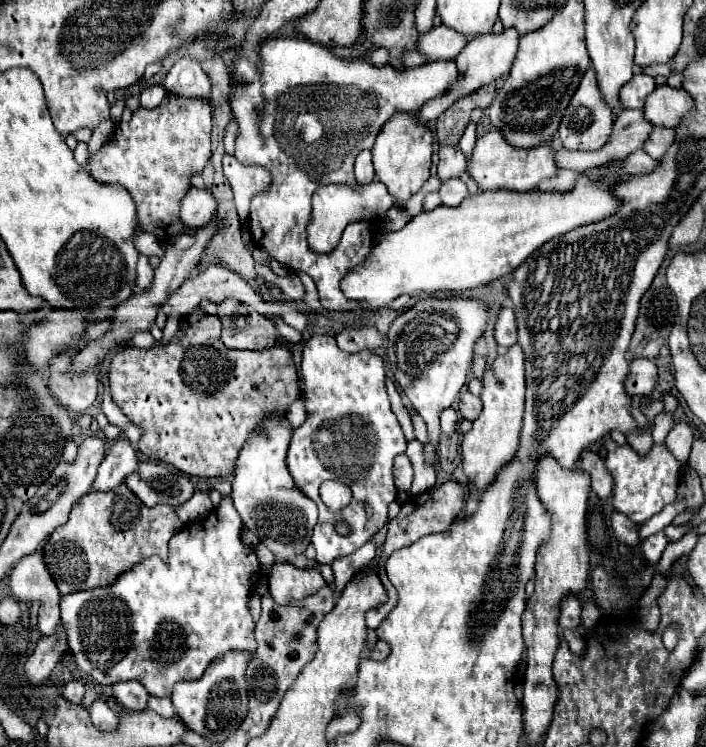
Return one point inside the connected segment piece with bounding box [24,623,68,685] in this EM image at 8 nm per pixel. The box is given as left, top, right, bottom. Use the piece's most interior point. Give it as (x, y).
(49, 650)

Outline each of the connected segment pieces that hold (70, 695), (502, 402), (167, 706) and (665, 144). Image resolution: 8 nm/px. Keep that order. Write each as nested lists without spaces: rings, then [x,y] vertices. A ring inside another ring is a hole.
[[[70,681],[70,683],[62,685],[60,691],[62,691],[62,695],[64,695],[68,701],[72,701],[72,703],[76,703],[76,705],[82,705],[84,691],[86,691],[86,689],[84,689],[84,683],[80,683],[80,681]]]
[[[516,343],[504,355],[498,355],[490,369],[486,369],[482,377],[482,413],[472,423],[472,431],[464,435],[462,441],[462,465],[468,479],[476,485],[480,493],[494,481],[494,475],[502,465],[512,461],[522,429],[522,413],[524,413],[524,353],[522,347]]]
[[[150,697],[150,701],[148,701],[148,707],[152,709],[152,711],[156,711],[158,715],[162,715],[162,717],[174,717],[174,707],[172,707],[172,701],[170,699],[158,699],[158,697]]]
[[[654,127],[648,135],[648,139],[644,141],[644,151],[654,159],[662,159],[662,155],[670,147],[670,141],[674,141],[674,129]]]

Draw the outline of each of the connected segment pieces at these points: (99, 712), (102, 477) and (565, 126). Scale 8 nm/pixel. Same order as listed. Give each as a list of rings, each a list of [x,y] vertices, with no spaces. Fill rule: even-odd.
[[[98,699],[96,703],[92,703],[88,707],[92,723],[96,729],[100,731],[116,731],[118,729],[118,717],[114,715],[114,711],[106,705],[104,699]]]
[[[124,437],[112,441],[102,465],[98,467],[98,477],[92,483],[92,491],[110,491],[124,481],[126,475],[134,473],[138,467],[138,451]]]
[[[590,67],[586,71],[586,75],[582,77],[578,91],[574,93],[574,97],[572,97],[572,101],[570,101],[562,121],[560,121],[558,135],[560,135],[562,147],[570,149],[570,151],[594,151],[594,149],[600,149],[608,141],[608,137],[612,133],[612,121],[614,121],[614,113],[606,105],[606,101],[602,99],[602,93],[598,91],[596,71],[594,71],[594,67]]]

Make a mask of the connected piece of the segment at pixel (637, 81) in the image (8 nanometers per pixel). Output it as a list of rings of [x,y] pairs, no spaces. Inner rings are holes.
[[[636,73],[622,89],[620,89],[620,101],[624,109],[642,109],[644,99],[654,91],[656,83],[650,75]]]

